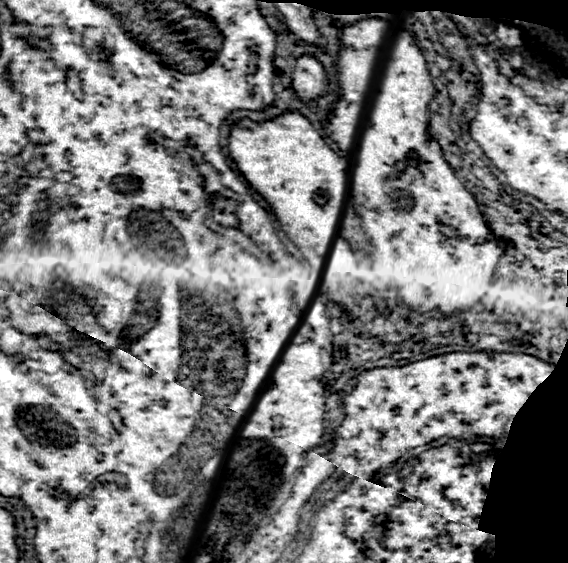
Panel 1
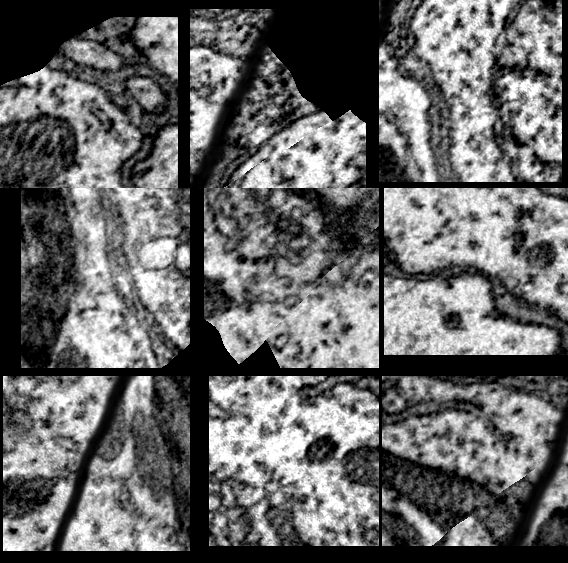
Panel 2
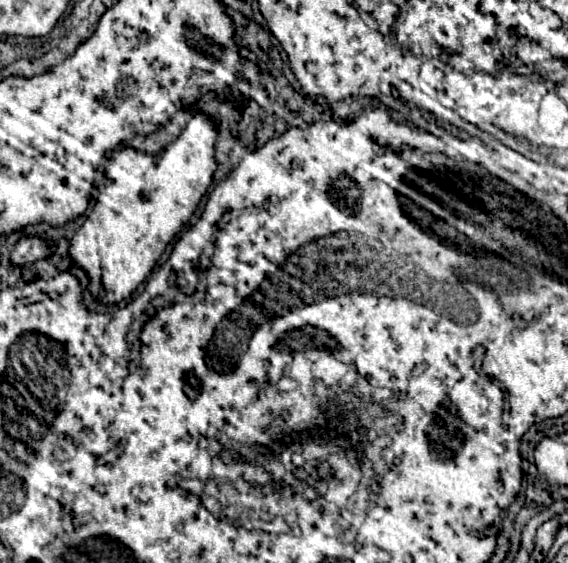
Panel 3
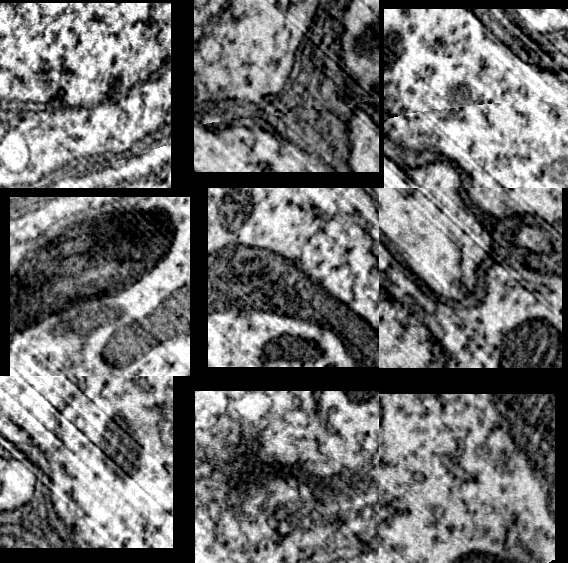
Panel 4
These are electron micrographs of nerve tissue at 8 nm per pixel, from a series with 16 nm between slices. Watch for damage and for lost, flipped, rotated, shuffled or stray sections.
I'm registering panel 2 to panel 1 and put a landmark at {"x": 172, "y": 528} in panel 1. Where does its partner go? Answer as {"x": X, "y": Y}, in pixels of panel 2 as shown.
{"x": 141, "y": 473}

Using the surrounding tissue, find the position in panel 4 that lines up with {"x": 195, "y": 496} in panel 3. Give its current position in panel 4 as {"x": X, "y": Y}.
{"x": 380, "y": 523}

